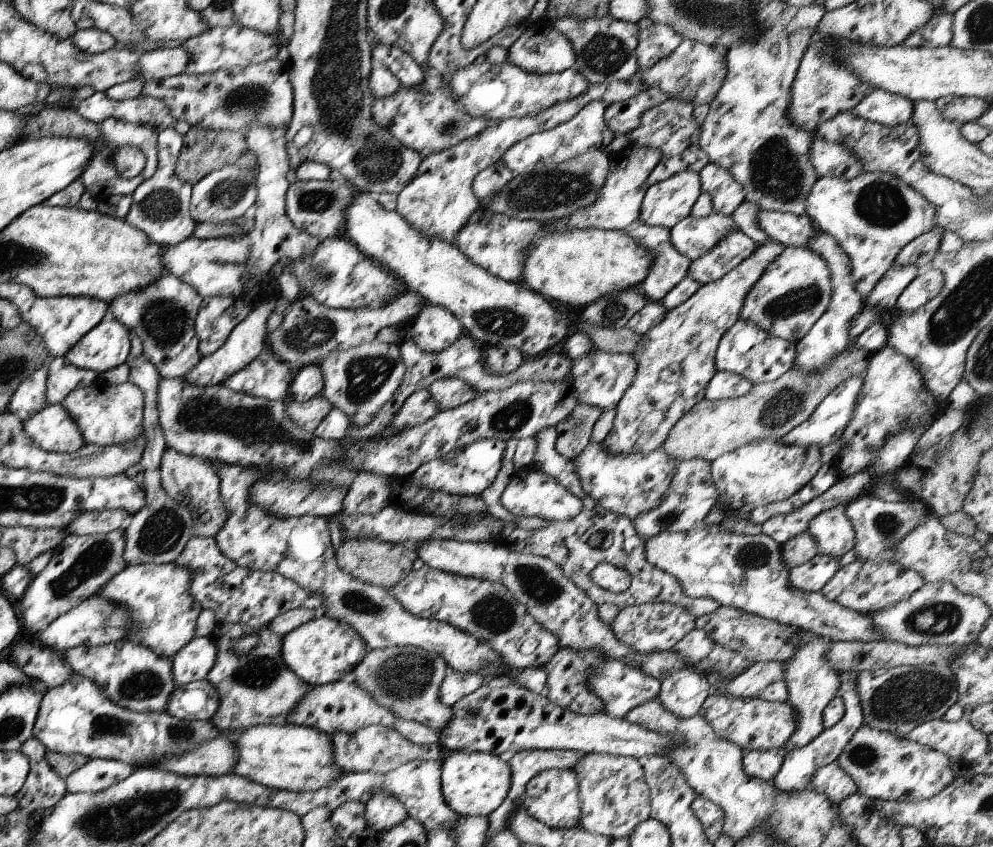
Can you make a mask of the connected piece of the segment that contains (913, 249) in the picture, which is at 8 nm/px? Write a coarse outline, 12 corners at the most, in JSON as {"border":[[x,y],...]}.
{"border":[[934,227],[912,240],[894,264],[931,267],[944,229]]}

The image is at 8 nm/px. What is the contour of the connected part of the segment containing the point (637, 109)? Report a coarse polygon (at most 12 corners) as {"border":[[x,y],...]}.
{"border":[[650,86],[609,104],[606,124],[616,136],[640,126],[643,113],[670,98]]}

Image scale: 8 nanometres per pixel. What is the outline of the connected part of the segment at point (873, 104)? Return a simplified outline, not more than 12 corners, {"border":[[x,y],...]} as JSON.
{"border":[[874,88],[850,111],[895,127],[911,120],[911,100]]}

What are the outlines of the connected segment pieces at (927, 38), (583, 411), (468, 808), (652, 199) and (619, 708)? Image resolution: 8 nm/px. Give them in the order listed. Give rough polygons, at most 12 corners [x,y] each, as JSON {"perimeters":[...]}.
{"perimeters":[[[938,9],[904,42],[908,48],[945,47],[953,39],[950,13]],[[577,403],[555,426],[556,450],[576,460],[603,410]],[[453,751],[441,791],[459,815],[487,817],[511,789],[510,763]],[[698,168],[648,187],[640,220],[671,229],[701,194]],[[622,660],[599,664],[587,686],[625,718],[657,698],[661,682]]]}

